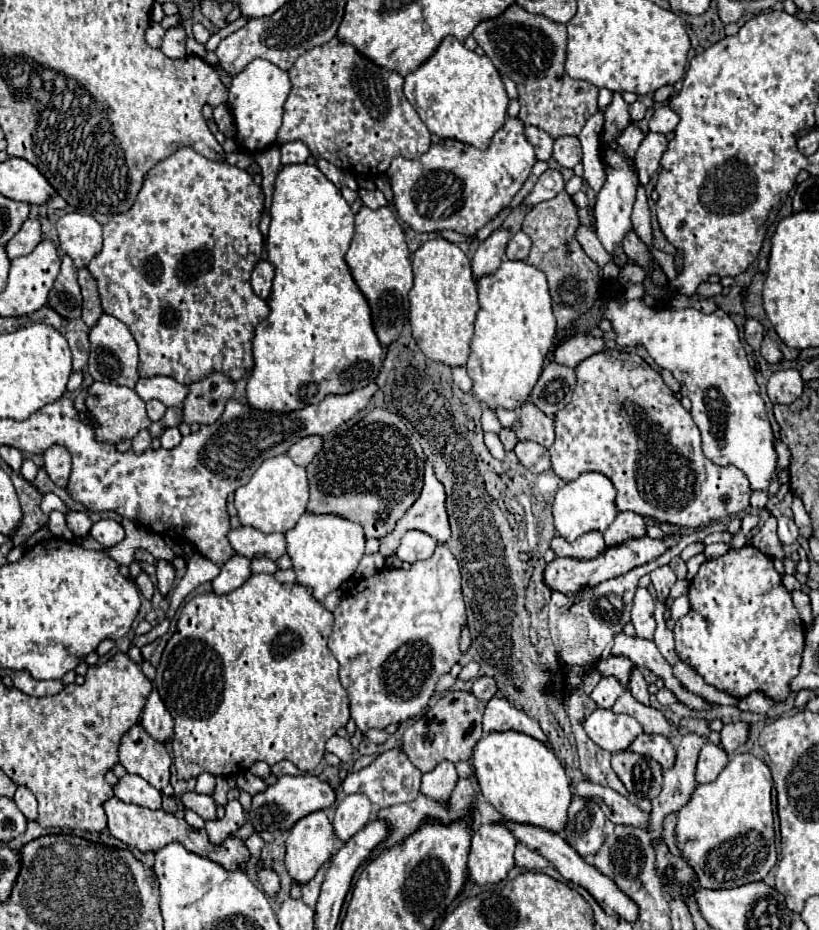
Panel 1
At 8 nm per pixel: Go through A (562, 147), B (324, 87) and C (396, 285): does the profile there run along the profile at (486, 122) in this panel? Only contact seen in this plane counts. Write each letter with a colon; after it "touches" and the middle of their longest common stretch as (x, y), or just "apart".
A: apart
B: touches (414, 108)
C: apart

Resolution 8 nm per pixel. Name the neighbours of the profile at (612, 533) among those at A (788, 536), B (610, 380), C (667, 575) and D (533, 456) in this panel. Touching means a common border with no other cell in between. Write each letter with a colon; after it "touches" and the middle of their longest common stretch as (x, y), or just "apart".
A: apart
B: touches (634, 512)
C: apart
D: apart

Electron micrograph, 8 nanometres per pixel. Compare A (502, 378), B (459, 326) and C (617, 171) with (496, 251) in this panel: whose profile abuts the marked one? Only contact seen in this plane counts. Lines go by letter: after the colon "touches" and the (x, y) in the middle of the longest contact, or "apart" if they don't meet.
A: touches (492, 273)
B: touches (471, 271)
C: apart

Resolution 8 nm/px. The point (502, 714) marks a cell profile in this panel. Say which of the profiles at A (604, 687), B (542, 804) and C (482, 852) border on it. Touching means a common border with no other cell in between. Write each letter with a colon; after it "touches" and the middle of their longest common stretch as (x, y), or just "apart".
A: apart
B: touches (516, 730)
C: apart

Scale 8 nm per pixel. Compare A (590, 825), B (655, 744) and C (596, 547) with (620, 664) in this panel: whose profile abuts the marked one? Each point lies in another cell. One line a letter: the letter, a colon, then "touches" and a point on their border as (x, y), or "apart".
A: apart
B: apart
C: apart

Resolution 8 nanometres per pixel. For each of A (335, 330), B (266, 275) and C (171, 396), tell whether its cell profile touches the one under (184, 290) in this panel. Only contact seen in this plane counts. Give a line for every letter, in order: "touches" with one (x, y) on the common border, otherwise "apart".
A: touches (254, 335)
B: touches (251, 284)
C: touches (166, 376)

